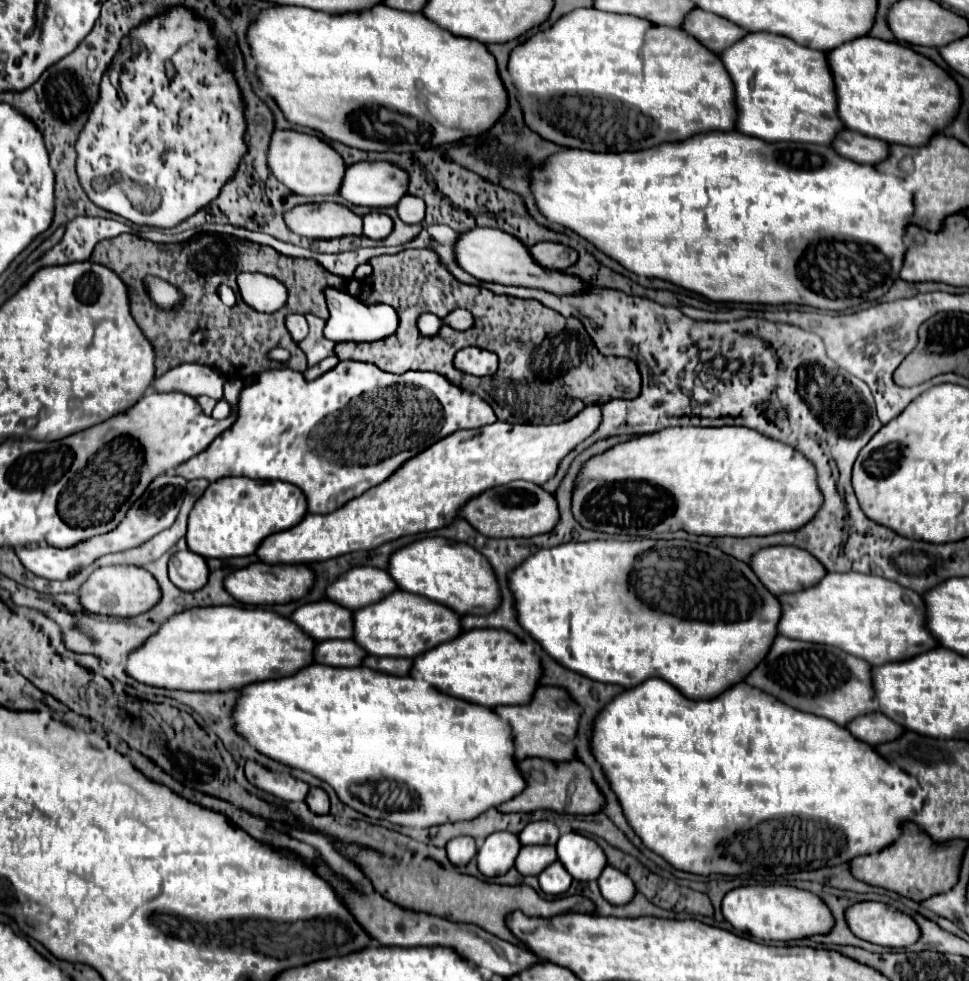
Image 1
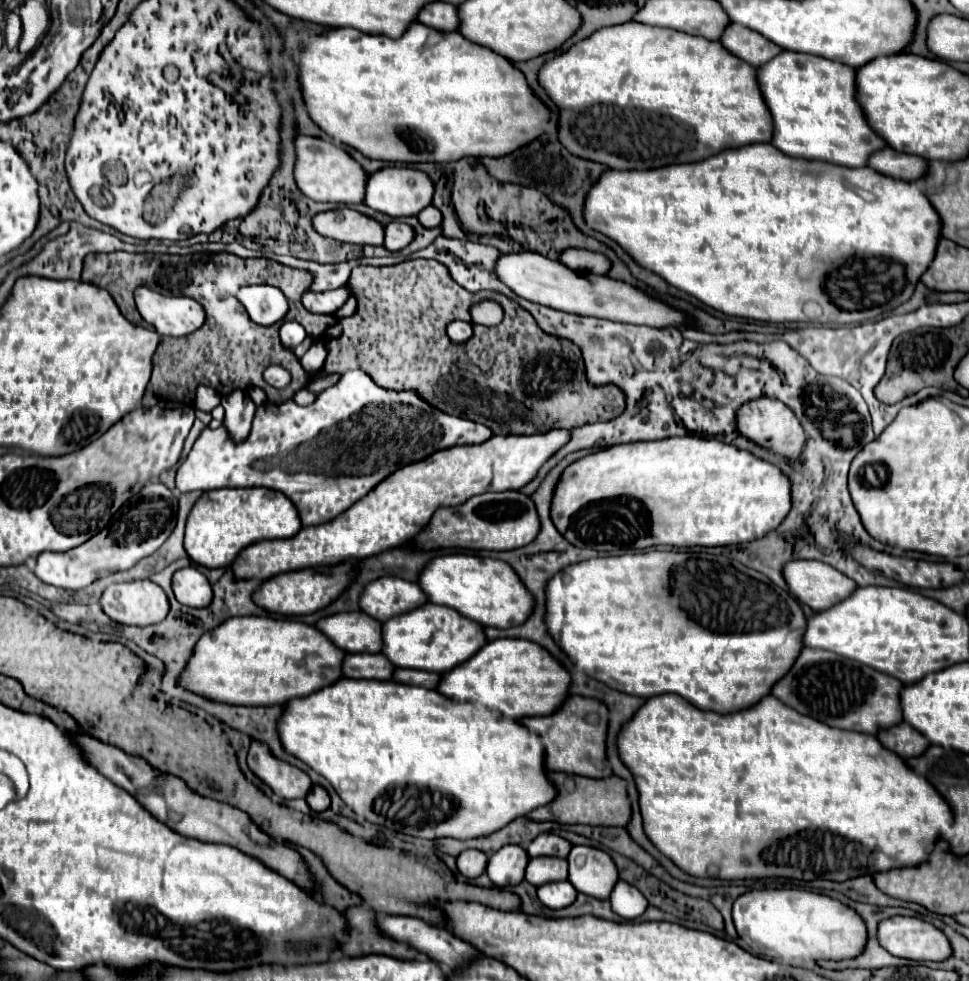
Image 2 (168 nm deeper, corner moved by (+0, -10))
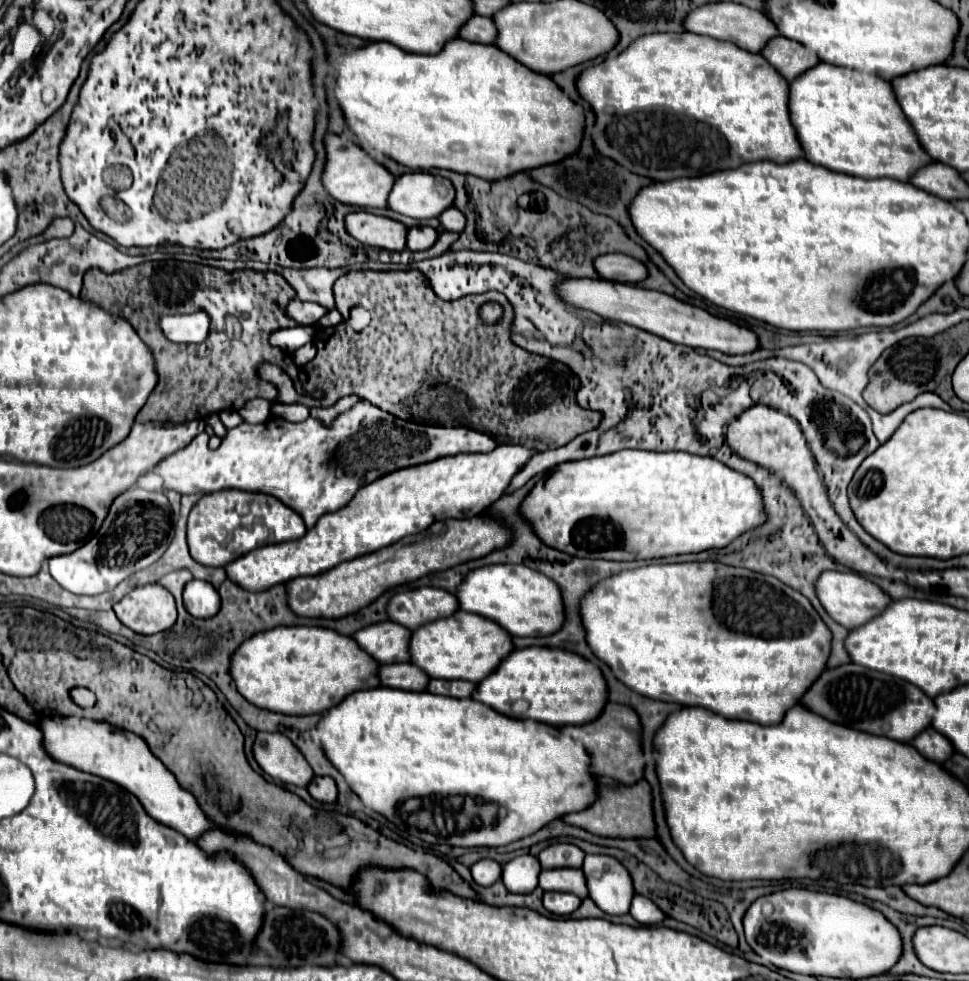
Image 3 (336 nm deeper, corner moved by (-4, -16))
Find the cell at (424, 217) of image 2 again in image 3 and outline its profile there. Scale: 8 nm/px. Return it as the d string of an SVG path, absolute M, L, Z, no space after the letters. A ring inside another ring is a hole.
M450 206L448 210L444 210L440 214L440 222L442 222L442 228L450 230L450 232L462 232L464 224L466 224L464 214L458 208L454 208L454 206Z

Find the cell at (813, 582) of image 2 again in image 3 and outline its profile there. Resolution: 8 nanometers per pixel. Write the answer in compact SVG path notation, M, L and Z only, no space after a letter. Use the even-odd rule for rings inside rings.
M824 572L816 582L816 594L818 594L822 606L826 608L826 612L844 628L856 628L856 624L870 620L872 616L876 616L876 612L880 612L880 608L884 608L884 604L888 604L888 600L892 600L874 582L862 578L860 574L854 574L854 572L844 572L844 574L842 572Z

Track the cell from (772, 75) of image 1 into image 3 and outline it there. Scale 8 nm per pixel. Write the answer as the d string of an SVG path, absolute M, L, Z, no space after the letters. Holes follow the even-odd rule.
M826 62L806 70L790 82L790 118L806 160L834 172L910 182L910 176L934 162L902 114L892 84L872 74Z

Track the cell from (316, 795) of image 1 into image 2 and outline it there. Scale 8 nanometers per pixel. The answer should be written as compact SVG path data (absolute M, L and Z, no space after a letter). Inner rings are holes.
M314 786L314 788L308 792L306 802L308 802L308 806L310 806L314 812L324 812L324 810L330 808L330 796L328 796L328 792L326 792L324 788L320 788L320 786Z

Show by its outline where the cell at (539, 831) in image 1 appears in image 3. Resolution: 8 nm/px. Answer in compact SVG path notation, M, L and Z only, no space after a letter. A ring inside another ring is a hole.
M552 844L544 848L538 856L544 870L554 868L582 868L584 864L584 852L574 844Z

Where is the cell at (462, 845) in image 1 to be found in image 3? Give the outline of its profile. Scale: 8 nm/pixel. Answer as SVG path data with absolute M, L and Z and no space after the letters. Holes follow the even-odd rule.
M484 858L484 860L478 860L470 870L472 870L472 876L474 876L476 884L480 884L480 886L492 886L494 882L500 880L502 866L496 860Z

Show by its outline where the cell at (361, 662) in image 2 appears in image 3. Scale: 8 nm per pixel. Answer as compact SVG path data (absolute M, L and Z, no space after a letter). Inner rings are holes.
M410 662L408 664L382 664L380 680L382 680L382 686L422 692L430 676L426 672L420 672L420 668L416 668L416 664L410 664Z

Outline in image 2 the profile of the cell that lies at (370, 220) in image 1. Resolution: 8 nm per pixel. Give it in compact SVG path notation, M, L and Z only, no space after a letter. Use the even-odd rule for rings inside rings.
M394 220L384 226L384 248L390 252L398 252L410 244L412 236L414 236L414 230L408 224Z

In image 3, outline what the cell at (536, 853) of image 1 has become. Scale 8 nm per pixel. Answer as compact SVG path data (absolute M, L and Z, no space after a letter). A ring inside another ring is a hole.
M556 868L556 870L542 870L540 874L540 888L554 890L554 892L570 892L580 896L580 900L588 898L588 886L584 880L584 872L576 868Z

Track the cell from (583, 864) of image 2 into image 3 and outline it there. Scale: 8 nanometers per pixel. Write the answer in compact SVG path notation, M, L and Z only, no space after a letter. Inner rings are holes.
M586 856L584 876L590 898L610 916L628 914L634 888L628 870L612 856Z

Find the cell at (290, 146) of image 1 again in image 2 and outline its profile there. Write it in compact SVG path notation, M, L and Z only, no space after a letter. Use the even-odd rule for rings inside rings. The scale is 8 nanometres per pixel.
M296 136L294 148L296 148L294 178L296 178L296 186L300 186L300 192L306 198L312 198L314 202L336 202L336 204L362 202L368 176L348 152L334 146L332 142L312 136Z

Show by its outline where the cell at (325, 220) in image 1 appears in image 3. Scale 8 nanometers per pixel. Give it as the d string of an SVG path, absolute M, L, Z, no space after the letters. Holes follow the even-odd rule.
M352 212L346 216L346 230L356 240L368 246L386 248L392 252L400 252L406 248L408 228L384 216L376 216L368 212Z

